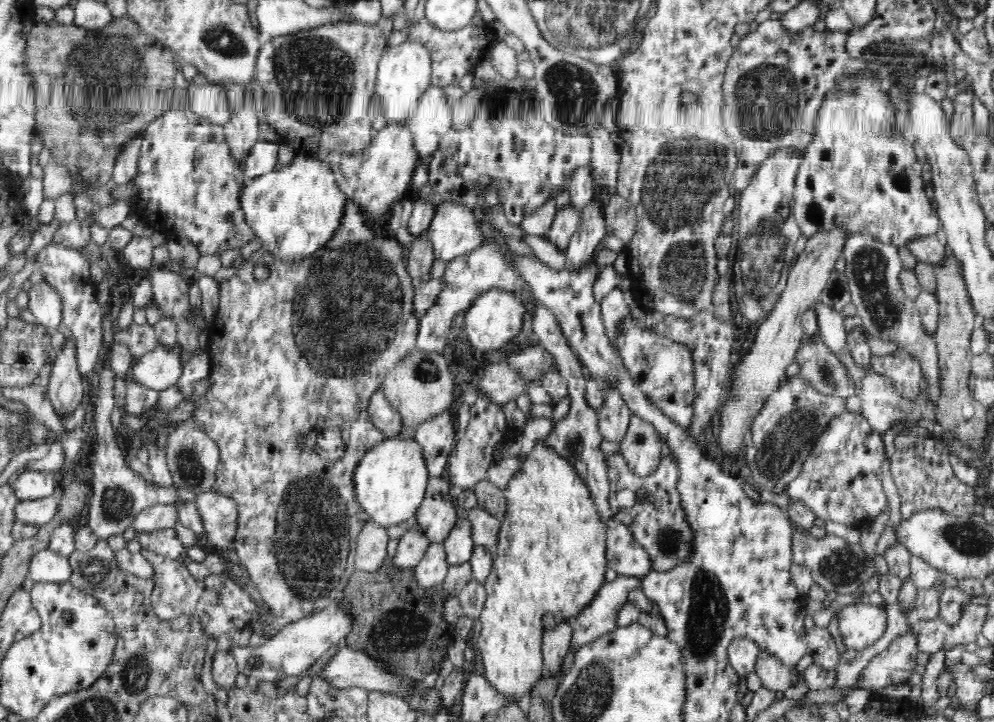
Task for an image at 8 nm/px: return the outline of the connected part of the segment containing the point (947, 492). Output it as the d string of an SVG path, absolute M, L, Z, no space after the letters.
M934 435L933 440L924 440L924 442L916 444L914 448L894 452L890 469L893 482L899 491L903 520L910 520L918 512L926 512L932 510L931 508L940 509L953 516L970 516L973 513L973 507L976 503L975 490L955 476L950 462L948 462L948 453L945 452L942 441L938 442L938 438L934 438Z

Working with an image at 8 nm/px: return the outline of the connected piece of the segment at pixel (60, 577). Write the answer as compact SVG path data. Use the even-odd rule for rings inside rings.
M45 548L32 557L28 576L34 583L64 584L63 582L69 582L71 574L69 557Z

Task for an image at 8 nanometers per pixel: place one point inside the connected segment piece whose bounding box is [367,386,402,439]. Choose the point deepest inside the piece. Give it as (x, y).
(382, 414)

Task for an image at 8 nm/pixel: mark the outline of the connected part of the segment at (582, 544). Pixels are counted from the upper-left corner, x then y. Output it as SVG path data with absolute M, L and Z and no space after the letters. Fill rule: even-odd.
M547 438L534 440L532 447L525 447L519 457L519 468L516 475L509 480L506 488L502 490L506 502L506 513L501 521L500 531L498 534L498 542L496 544L496 554L493 557L492 570L483 582L487 598L483 611L480 614L481 630L476 640L476 646L480 650L482 662L484 665L485 677L493 684L504 696L511 696L516 703L521 702L524 696L528 696L532 688L542 679L543 672L543 652L542 652L542 617L547 613L553 613L556 621L560 618L568 618L573 620L578 616L578 612L582 611L596 595L596 592L603 586L605 582L604 572L607 568L606 562L606 528L605 523L599 518L591 493L582 479L573 462L564 459L554 451L554 447L547 442Z

